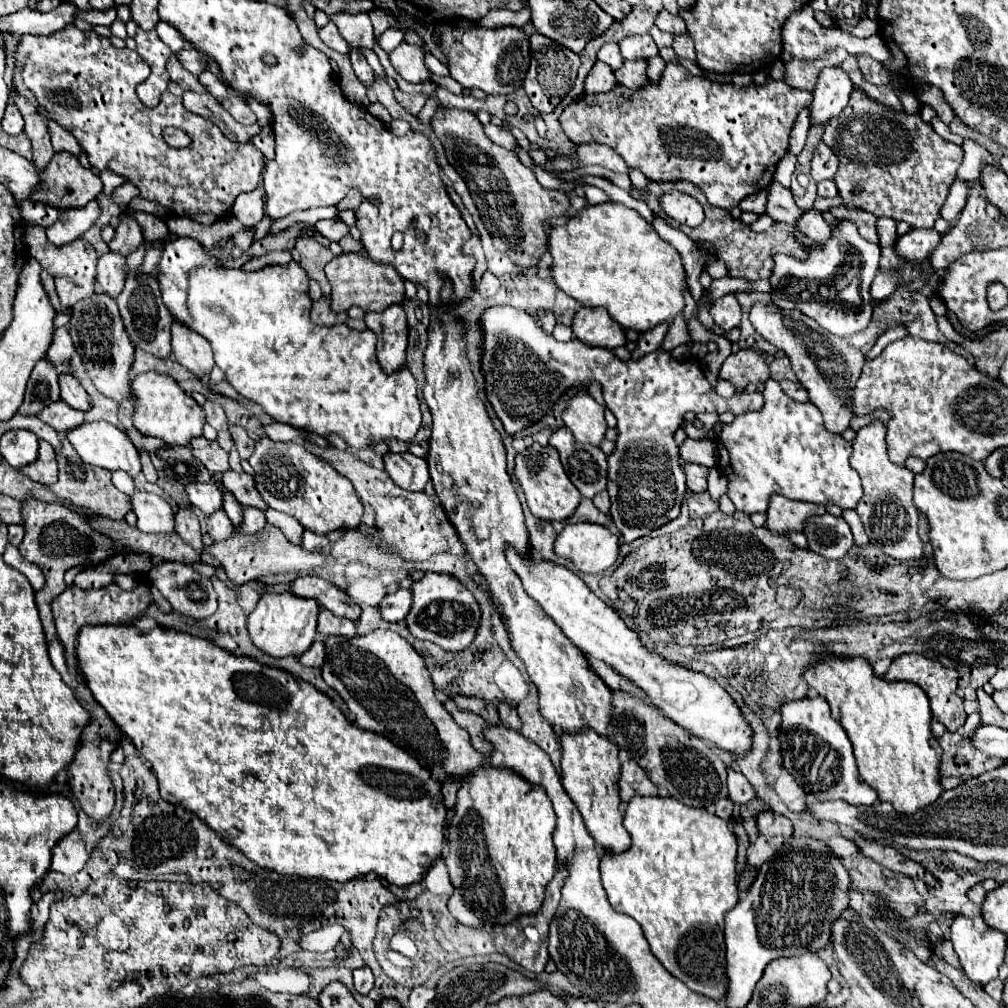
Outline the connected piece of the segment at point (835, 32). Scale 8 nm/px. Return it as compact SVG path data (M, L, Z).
M803 6L801 10L793 12L787 20L785 20L785 26L783 26L783 48L787 52L791 52L791 56L797 56L797 58L805 58L805 60L815 60L815 58L821 58L829 48L837 48L837 46L843 46L849 50L849 54L871 54L875 60L879 62L887 62L889 60L889 50L885 50L885 42L881 42L881 36L871 36L871 42L865 42L849 32L843 32L837 24L833 28L823 28L817 20L815 20L815 14L813 14L813 8L811 6Z

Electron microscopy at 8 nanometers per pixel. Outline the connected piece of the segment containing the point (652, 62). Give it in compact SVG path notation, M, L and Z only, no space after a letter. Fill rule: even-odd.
M661 56L649 58L647 62L649 62L649 70L647 70L647 76L649 76L649 80L651 80L651 82L655 82L655 84L657 84L657 82L661 80L661 74L663 74L663 70L665 70L667 62L665 62Z

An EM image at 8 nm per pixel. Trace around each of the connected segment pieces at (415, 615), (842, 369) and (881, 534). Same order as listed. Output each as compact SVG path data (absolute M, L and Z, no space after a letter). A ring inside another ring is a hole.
M427 572L421 580L411 584L411 594L413 594L413 606L409 608L405 622L415 638L429 640L449 652L461 652L473 642L481 612L473 594L461 582L457 582L453 576Z
M755 302L749 320L767 342L789 356L799 382L809 392L809 400L823 414L825 426L849 428L849 420L853 418L851 392L865 364L863 352L849 346L843 338L829 334L817 322L805 318L805 314L797 310L781 310L779 306L773 306L773 302Z
M873 420L871 424L857 430L855 440L851 442L851 466L857 470L863 480L863 498L857 504L857 514L865 526L869 540L879 546L891 558L901 562L919 560L923 556L923 542L917 536L917 520L919 512L913 504L913 478L915 474L905 466L893 466L887 456L885 444L887 424L883 420Z

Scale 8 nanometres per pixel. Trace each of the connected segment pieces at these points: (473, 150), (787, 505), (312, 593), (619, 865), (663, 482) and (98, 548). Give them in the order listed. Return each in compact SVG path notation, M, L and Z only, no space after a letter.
M441 106L431 118L431 128L441 140L449 164L453 164L461 178L465 178L481 218L495 238L495 248L507 252L507 256L519 266L533 266L547 252L547 232L543 222L563 216L569 210L567 194L543 188L533 170L523 166L515 152L497 146L489 136L485 136L483 124L471 110L449 110Z
M773 494L769 500L769 510L767 510L767 528L779 534L803 530L805 520L811 514L825 514L825 506L789 500L781 494Z
M303 576L303 578L293 580L291 592L299 594L303 598L317 600L323 608L331 610L335 616L349 618L353 622L357 622L357 618L361 616L359 604L355 604L345 590L337 588L335 584L331 584L319 576Z
M635 796L635 798L631 798L627 808L625 808L623 826L631 834L631 846L625 852L619 852L619 854L615 854L611 850L605 850L603 856L601 856L601 864L599 864L601 882L603 882L603 888L605 888L607 896L609 896L609 902L613 906L613 910L621 912L621 914L627 914L627 916L635 918L641 924L641 928L645 932L645 938L647 938L647 942L651 946L651 952L655 954L655 958L675 978L685 982L697 994L703 994L703 996L713 998L713 1000L723 1000L723 996L727 992L727 982L725 982L725 942L723 942L725 922L723 922L723 918L739 902L739 896L737 896L737 872L735 872L735 858L737 858L737 838L735 838L735 834L731 832L727 822L721 820L719 816L709 814L705 808L685 806L685 804L681 804L679 800L675 800L671 796L665 796L665 798L661 798L661 796Z
M491 306L483 314L483 330L485 330L485 344L483 344L483 370L487 378L487 398L493 404L497 416L501 418L507 434L515 434L529 424L541 420L547 412L551 412L553 402L557 400L559 392L569 390L571 386L585 386L593 378L603 384L603 400L605 406L617 418L617 440L615 450L607 456L609 470L607 470L607 492L611 496L611 520L615 522L619 534L623 536L625 544L661 528L663 524L675 520L681 512L681 504L687 492L685 474L679 462L679 446L673 440L675 430L683 424L683 414L687 412L731 412L731 414L745 414L751 410L759 410L763 406L761 392L735 392L731 398L721 398L715 388L709 384L707 376L697 358L689 360L675 360L665 350L655 350L645 354L639 360L623 362L611 350L601 350L595 346L585 346L581 340L573 338L569 342L557 342L553 336L545 334L539 322L523 314L523 310L515 310L513 306Z
M29 498L27 502L23 502L23 518L25 518L25 526L23 526L25 538L19 544L19 552L23 558L27 558L35 566L39 566L41 572L45 574L45 586L35 594L35 602L37 602L37 608L41 614L46 639L51 642L56 635L55 622L51 616L51 600L63 592L65 572L87 558L91 558L93 564L101 564L105 558L117 554L119 548L111 538L95 532L85 518L73 514L71 510L67 510L59 504L47 504L47 502Z

